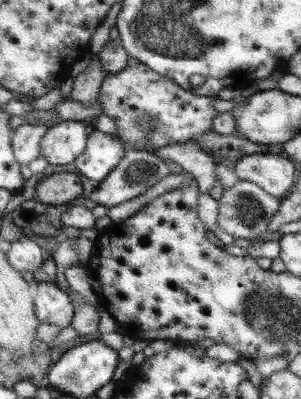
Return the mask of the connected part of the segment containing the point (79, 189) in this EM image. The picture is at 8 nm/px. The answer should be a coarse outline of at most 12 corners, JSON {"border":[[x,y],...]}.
{"border":[[54,173],[40,183],[34,198],[52,206],[85,194],[76,173]]}

